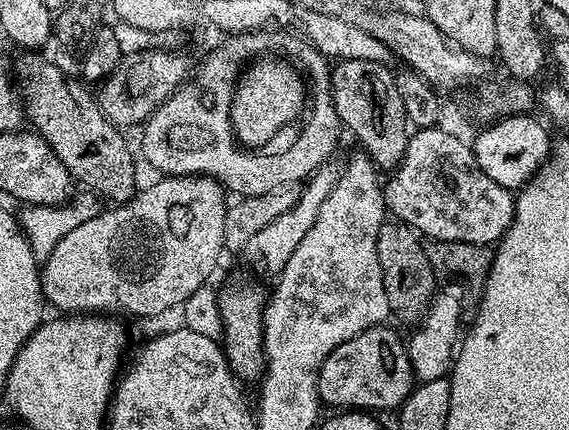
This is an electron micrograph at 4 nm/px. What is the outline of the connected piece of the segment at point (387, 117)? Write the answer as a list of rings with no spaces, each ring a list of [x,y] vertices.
[[[366,59],[336,61],[330,69],[334,107],[338,107],[341,126],[360,140],[359,145],[376,162],[377,169],[391,171],[402,163],[410,136],[410,124],[402,98],[395,87],[393,70]]]

